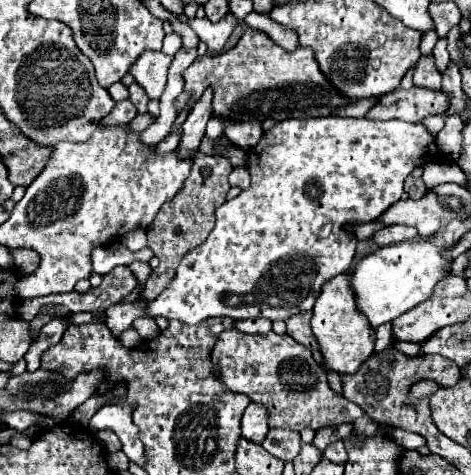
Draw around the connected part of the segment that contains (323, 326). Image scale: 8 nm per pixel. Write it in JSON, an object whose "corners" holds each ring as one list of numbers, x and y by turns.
{"corners":[[343,273,323,285,323,291,315,301,311,319,313,335,319,343,319,351,323,357,323,367,339,375,353,375,361,367,361,363,373,353,375,345,375,331,369,327,367,319,357,311,349,279,351,275]]}

